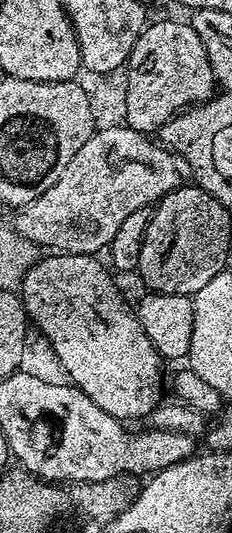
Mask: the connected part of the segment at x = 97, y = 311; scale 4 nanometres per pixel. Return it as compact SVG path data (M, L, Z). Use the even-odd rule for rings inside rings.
M61 253L59 255L44 255L37 260L35 265L28 268L28 273L24 276L23 281L18 286L18 296L24 303L24 311L28 315L29 322L33 326L40 328L39 336L48 342L50 348L53 349L61 367L64 368L67 380L75 385L77 389L81 389L88 398L98 407L102 407L102 411L106 411L112 417L116 417L122 423L132 423L135 417L146 419L161 404L160 392L166 389L166 377L164 381L164 369L160 352L150 343L150 339L146 339L146 331L142 331L142 323L137 319L135 312L124 302L125 294L116 286L115 278L110 274L109 268L99 256L90 253Z

